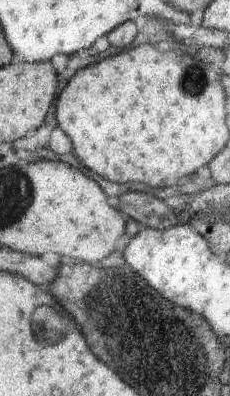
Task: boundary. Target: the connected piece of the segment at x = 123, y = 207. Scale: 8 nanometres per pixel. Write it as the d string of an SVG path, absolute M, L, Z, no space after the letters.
M124 192L117 199L120 202L120 212L135 220L141 227L168 230L178 223L173 210L150 194Z

